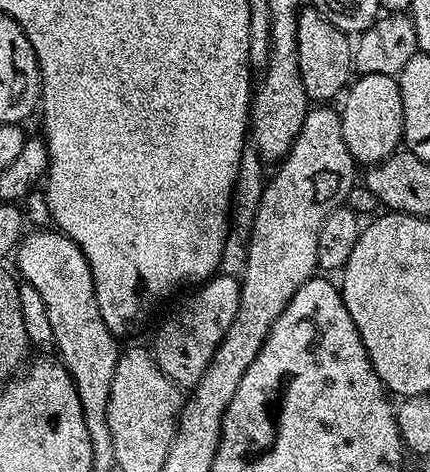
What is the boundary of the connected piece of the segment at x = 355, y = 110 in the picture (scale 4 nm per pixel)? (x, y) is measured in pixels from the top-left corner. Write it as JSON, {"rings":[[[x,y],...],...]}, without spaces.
{"rings":[[[364,74],[355,77],[345,91],[346,103],[340,106],[342,135],[348,152],[352,152],[355,163],[377,164],[390,157],[403,145],[404,104],[395,76]]]}

